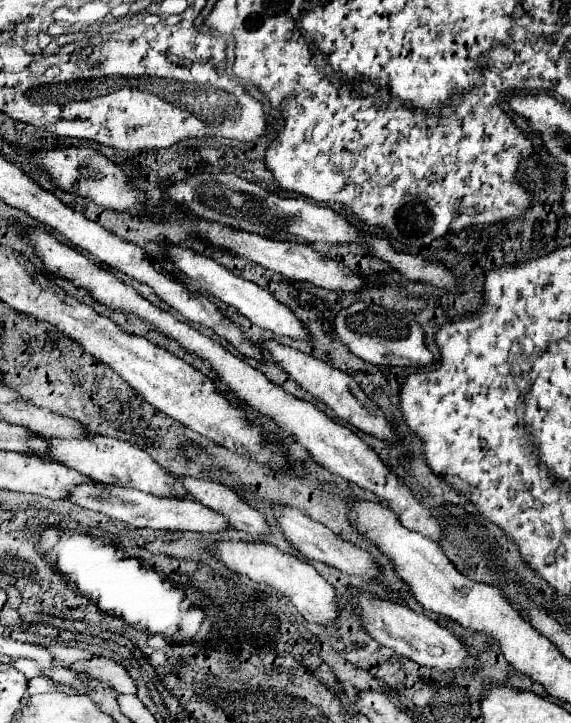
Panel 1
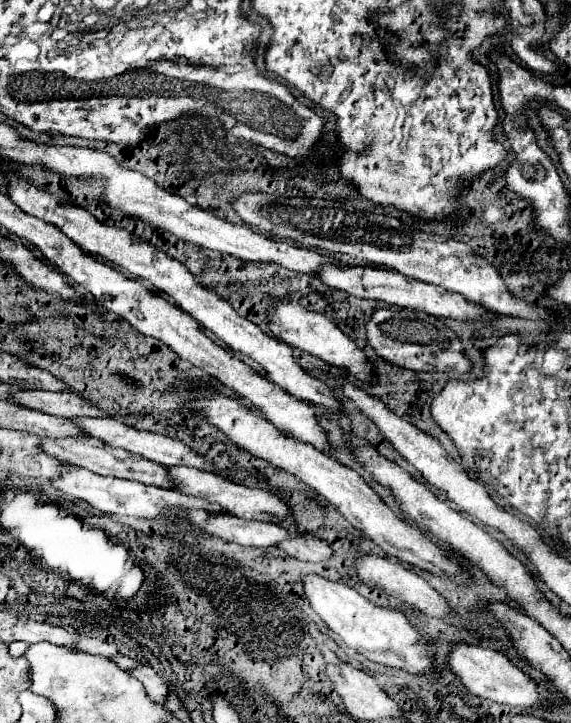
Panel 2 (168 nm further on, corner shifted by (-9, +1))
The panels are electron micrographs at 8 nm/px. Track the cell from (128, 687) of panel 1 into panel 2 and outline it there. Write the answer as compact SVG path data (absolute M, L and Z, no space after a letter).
M141 665L137 667L135 671L129 671L131 675L137 675L137 679L145 685L147 689L147 695L155 701L155 703L165 703L167 701L167 695L169 695L169 683L157 675L151 667L147 665Z

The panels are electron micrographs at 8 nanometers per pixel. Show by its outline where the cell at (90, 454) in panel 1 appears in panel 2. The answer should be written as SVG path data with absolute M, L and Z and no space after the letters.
M169 467L169 475L173 477L173 481L177 483L181 493L197 495L201 499L217 503L235 517L253 519L253 521L269 521L269 523L273 523L275 519L283 521L283 519L291 517L291 507L287 505L287 501L281 499L279 495L267 491L267 489L251 489L251 487L245 487L245 485L239 485L239 483L231 483L229 479L223 479L215 473L197 471L197 469L191 469L191 467Z

